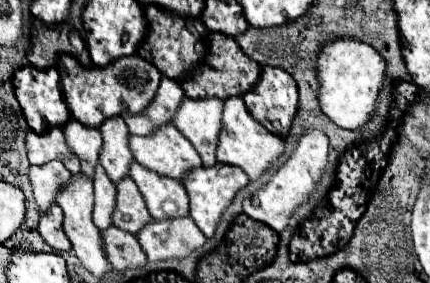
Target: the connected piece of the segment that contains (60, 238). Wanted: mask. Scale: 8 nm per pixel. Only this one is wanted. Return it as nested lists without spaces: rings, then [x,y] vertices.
[[[53,205],[47,213],[41,213],[39,233],[57,253],[71,251],[71,243],[69,243],[67,235],[63,233],[63,211],[61,211],[61,207]]]

